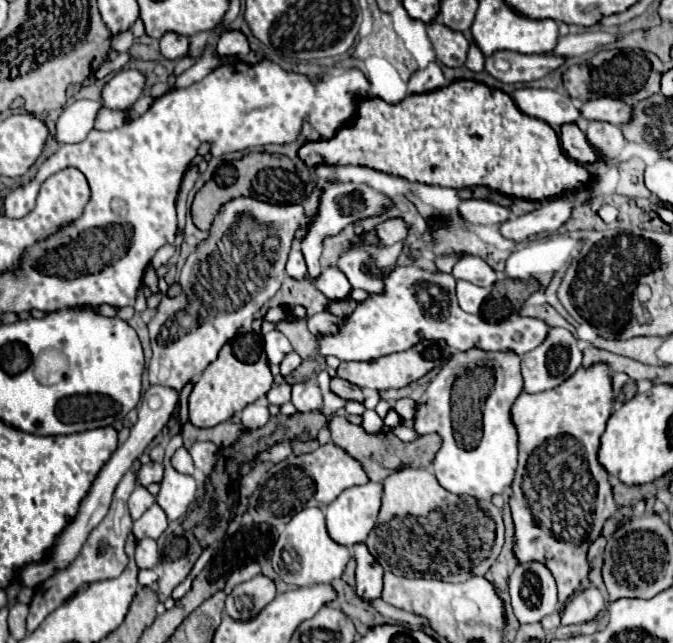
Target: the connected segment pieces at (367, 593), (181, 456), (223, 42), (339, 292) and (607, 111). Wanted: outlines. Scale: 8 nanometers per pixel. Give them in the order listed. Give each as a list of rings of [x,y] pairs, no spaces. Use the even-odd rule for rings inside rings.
[[[361,544],[361,548],[353,548],[357,558],[357,596],[365,602],[373,602],[375,598],[381,598],[383,590],[383,568],[377,564],[377,560],[369,554],[367,546]]]
[[[179,448],[173,456],[171,456],[171,464],[177,472],[181,474],[193,474],[195,472],[195,466],[193,466],[193,460],[189,456],[189,452],[185,448]]]
[[[225,30],[217,41],[217,54],[227,58],[239,58],[248,54],[250,46],[246,36],[239,30]]]
[[[327,268],[325,272],[321,272],[321,276],[317,280],[313,280],[313,284],[317,286],[319,292],[325,294],[325,298],[329,302],[333,302],[333,300],[343,302],[351,296],[351,290],[353,290],[353,286],[345,278],[345,274],[337,268]]]
[[[617,98],[589,100],[581,108],[581,116],[587,120],[605,120],[611,124],[629,124],[635,116],[633,106]]]

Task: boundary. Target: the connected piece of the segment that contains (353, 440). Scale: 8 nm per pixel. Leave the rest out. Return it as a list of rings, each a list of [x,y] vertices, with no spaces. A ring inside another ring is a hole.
[[[333,416],[329,422],[329,432],[331,432],[331,442],[339,448],[343,448],[349,456],[353,456],[367,472],[369,480],[371,482],[383,482],[385,476],[389,476],[391,472],[395,472],[397,468],[405,468],[405,466],[415,466],[415,468],[429,468],[431,460],[433,460],[433,454],[437,452],[439,448],[439,442],[441,438],[437,434],[429,434],[429,436],[423,436],[421,440],[417,442],[411,442],[411,444],[405,444],[401,442],[391,430],[383,430],[379,434],[365,434],[361,426],[353,426],[347,422],[347,418],[341,418],[341,416]]]

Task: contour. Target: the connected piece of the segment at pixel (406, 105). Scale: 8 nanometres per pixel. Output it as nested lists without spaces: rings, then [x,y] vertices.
[[[457,80],[437,92],[407,96],[401,104],[385,104],[383,100],[361,100],[357,120],[337,132],[333,140],[309,142],[299,150],[299,156],[309,166],[321,164],[361,164],[409,182],[439,184],[447,188],[487,186],[501,194],[523,200],[549,200],[567,194],[589,192],[593,174],[579,162],[571,160],[559,142],[559,134],[533,116],[523,114],[511,96],[473,80]]]

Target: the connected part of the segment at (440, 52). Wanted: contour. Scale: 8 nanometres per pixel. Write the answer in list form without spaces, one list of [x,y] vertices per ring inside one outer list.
[[[431,22],[427,24],[427,36],[441,64],[449,68],[459,68],[465,64],[471,42],[467,42],[467,38],[461,32],[453,32],[451,28],[445,28],[441,22]]]

